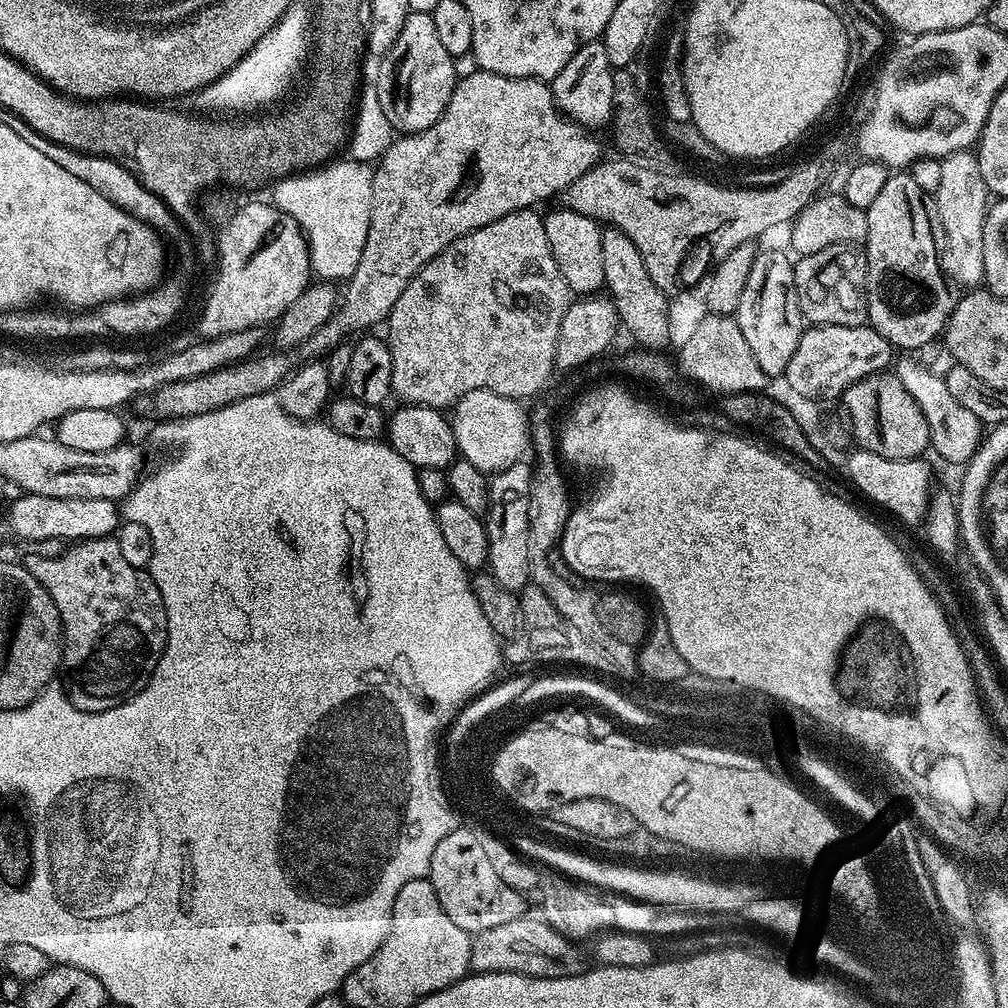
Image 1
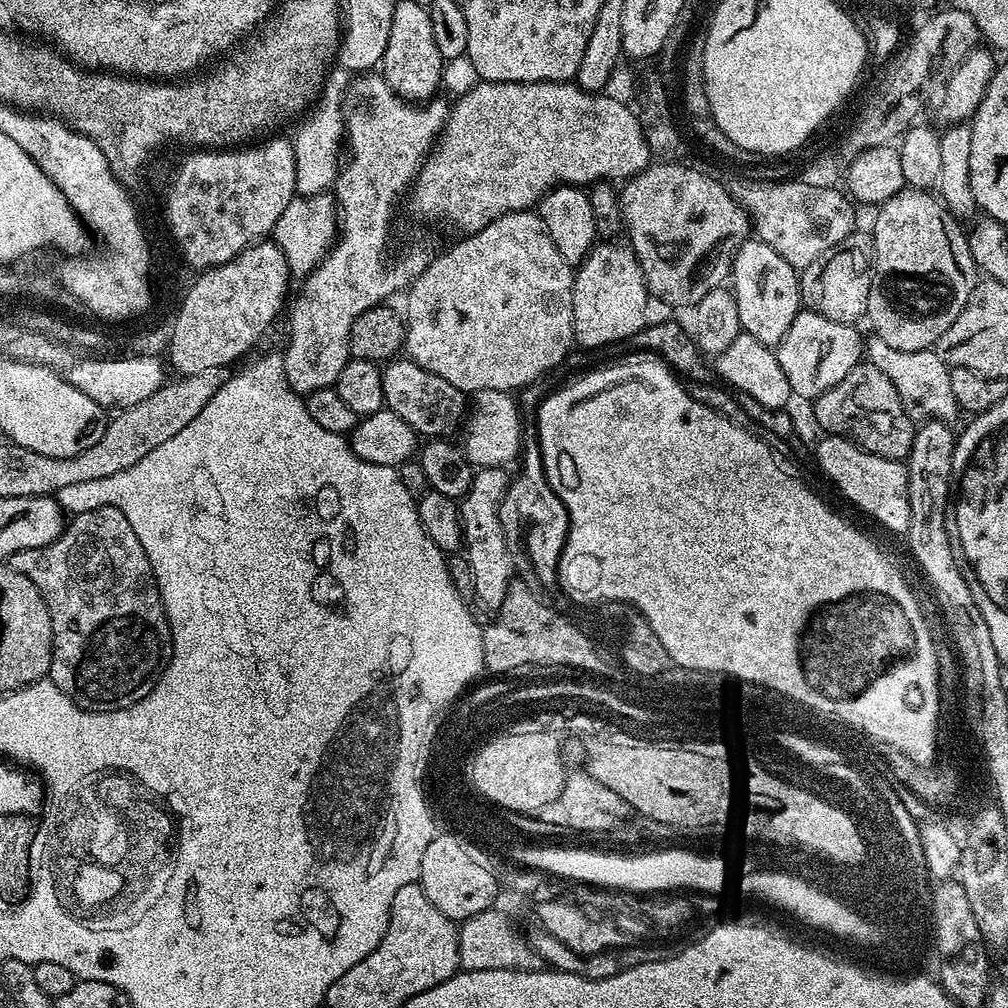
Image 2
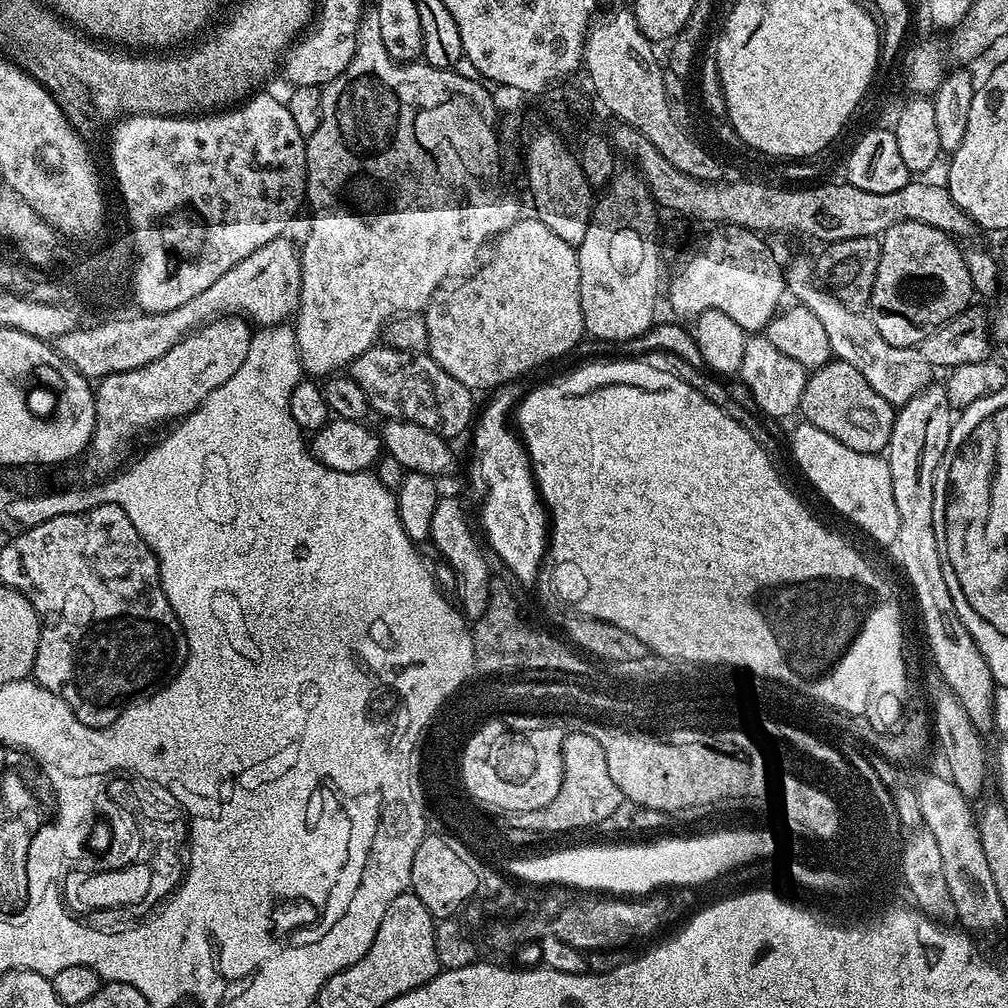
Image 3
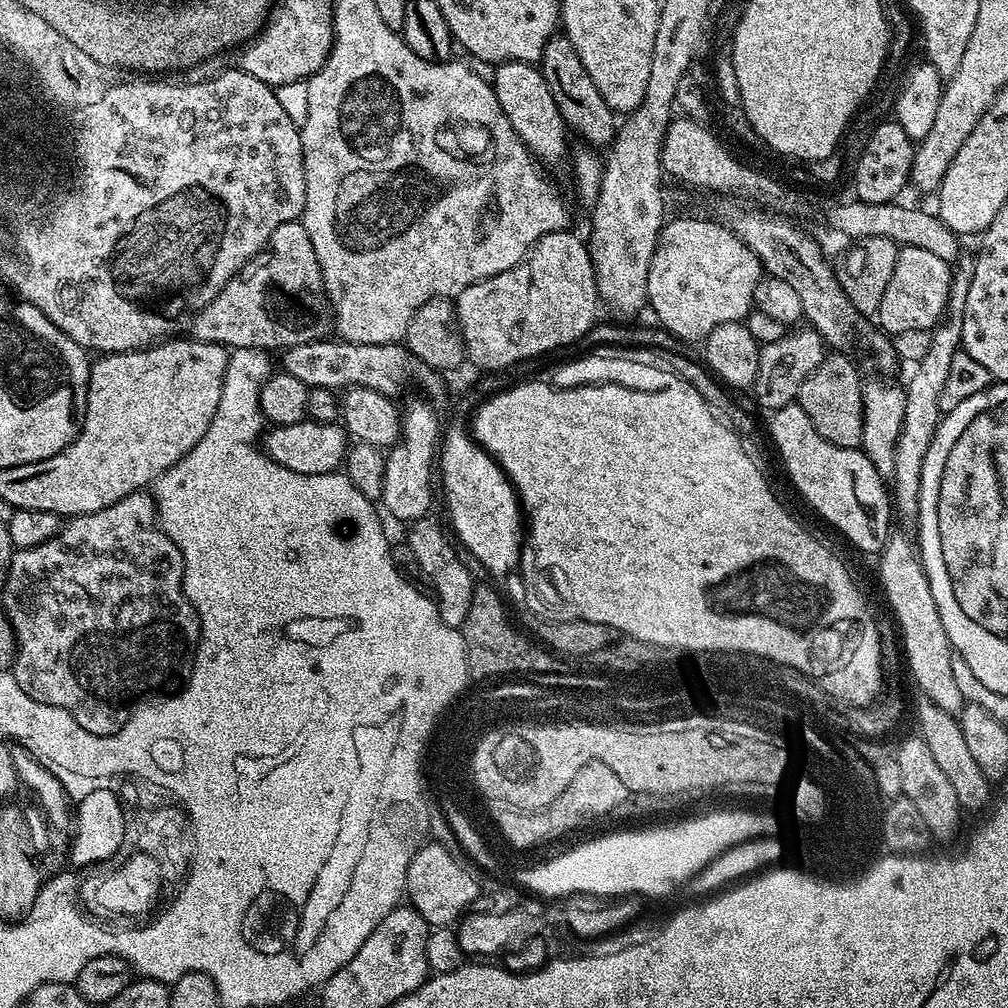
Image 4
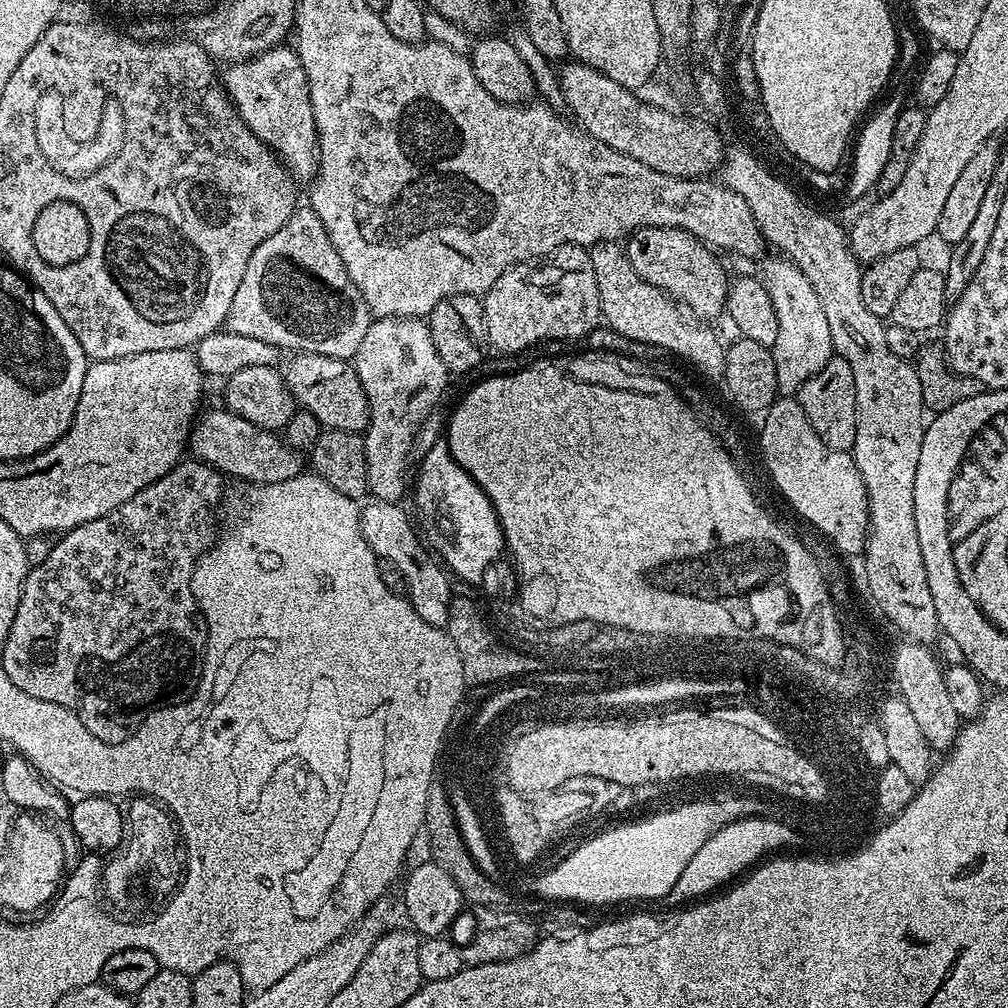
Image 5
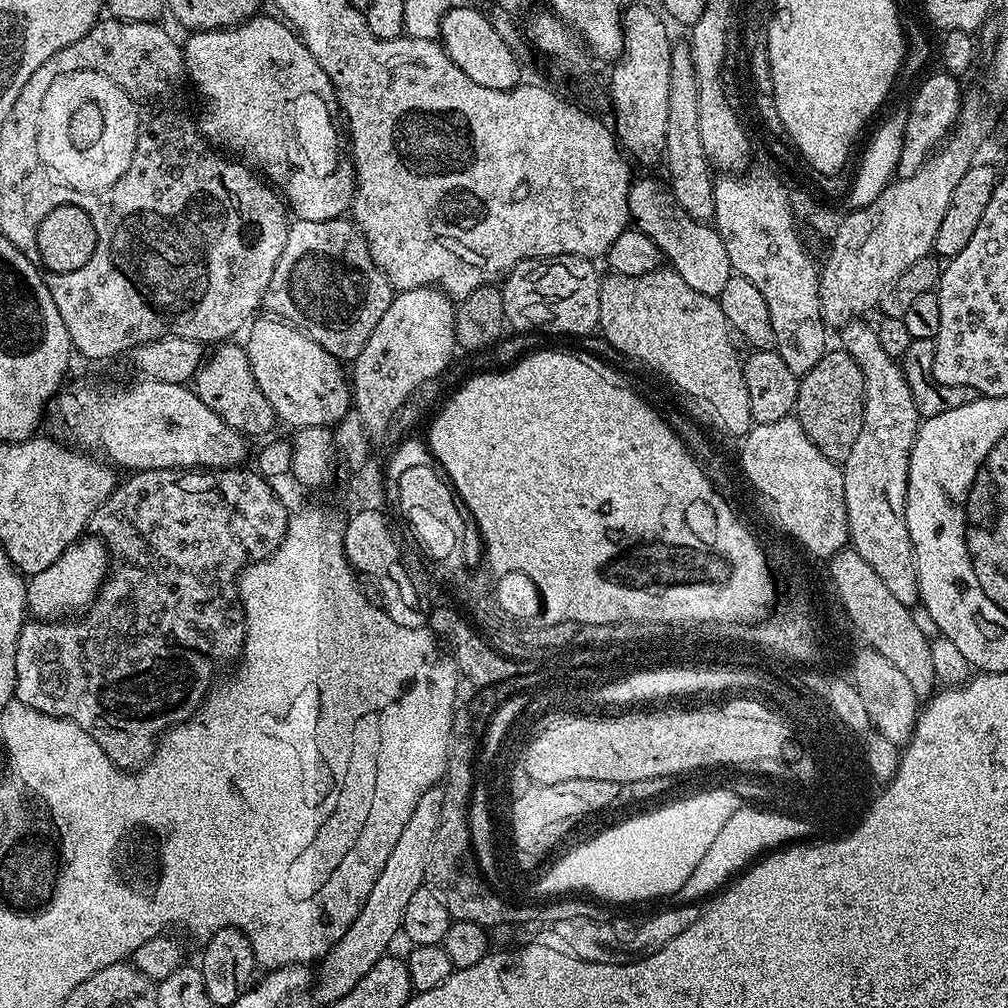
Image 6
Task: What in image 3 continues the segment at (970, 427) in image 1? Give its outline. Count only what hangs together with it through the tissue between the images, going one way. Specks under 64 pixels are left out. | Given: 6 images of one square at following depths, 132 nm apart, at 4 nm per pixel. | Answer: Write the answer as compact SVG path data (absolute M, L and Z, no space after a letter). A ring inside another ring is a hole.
M804 256L794 257L784 268L784 278L787 291L791 295L793 292L799 303L814 310L818 322L822 322L826 336L830 338L833 357L842 362L850 362L850 366L854 366L854 370L858 370L858 374L862 374L862 378L866 378L866 382L870 382L870 386L874 386L874 390L878 390L886 402L902 406L933 383L934 369L930 362L926 362L926 358L922 358L919 347L890 346L890 342L878 334L878 326L874 326L871 315L847 308L836 296L821 287L811 259L808 261Z

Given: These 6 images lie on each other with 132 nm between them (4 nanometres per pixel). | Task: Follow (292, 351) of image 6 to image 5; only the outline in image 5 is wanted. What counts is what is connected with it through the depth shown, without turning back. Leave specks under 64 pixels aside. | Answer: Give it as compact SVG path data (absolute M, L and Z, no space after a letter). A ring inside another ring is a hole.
M302 352L282 368L284 385L296 399L299 407L310 410L314 418L325 428L337 428L347 432L363 433L368 426L368 399L362 390L355 367L347 360L330 358L313 352Z

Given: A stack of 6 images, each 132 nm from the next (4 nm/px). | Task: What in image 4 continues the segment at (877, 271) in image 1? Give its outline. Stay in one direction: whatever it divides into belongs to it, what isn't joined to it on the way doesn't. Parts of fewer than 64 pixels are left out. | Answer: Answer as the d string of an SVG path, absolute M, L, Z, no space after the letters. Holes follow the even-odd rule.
M903 246L894 262L894 274L890 274L890 286L882 294L882 306L878 313L879 327L885 333L895 334L902 330L922 330L935 328L950 294L952 264L930 254L930 250L918 250L918 246Z

